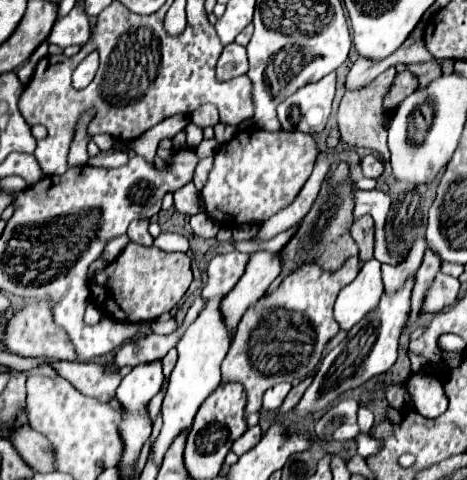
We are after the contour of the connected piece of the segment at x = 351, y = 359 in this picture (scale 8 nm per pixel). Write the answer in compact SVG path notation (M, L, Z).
M414 274L396 292L384 292L378 306L348 332L340 346L324 356L310 388L294 408L296 416L310 416L312 412L330 406L338 398L338 394L360 388L370 378L390 370L390 366L396 362L398 338L402 334L402 328L406 328L406 312L410 312L410 288L414 288Z

